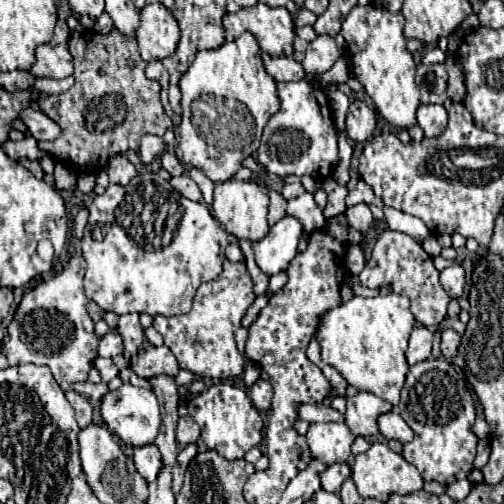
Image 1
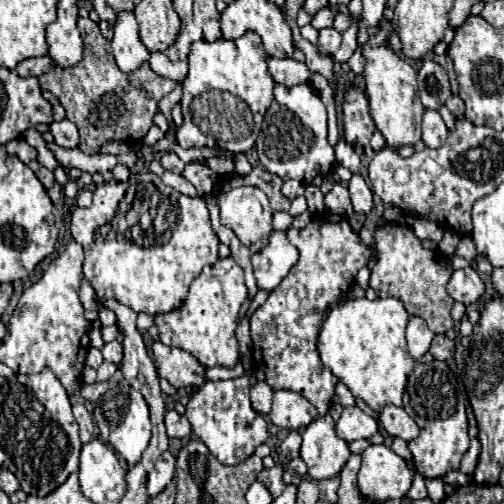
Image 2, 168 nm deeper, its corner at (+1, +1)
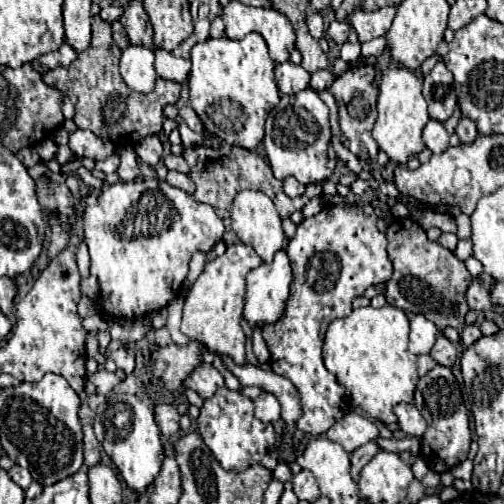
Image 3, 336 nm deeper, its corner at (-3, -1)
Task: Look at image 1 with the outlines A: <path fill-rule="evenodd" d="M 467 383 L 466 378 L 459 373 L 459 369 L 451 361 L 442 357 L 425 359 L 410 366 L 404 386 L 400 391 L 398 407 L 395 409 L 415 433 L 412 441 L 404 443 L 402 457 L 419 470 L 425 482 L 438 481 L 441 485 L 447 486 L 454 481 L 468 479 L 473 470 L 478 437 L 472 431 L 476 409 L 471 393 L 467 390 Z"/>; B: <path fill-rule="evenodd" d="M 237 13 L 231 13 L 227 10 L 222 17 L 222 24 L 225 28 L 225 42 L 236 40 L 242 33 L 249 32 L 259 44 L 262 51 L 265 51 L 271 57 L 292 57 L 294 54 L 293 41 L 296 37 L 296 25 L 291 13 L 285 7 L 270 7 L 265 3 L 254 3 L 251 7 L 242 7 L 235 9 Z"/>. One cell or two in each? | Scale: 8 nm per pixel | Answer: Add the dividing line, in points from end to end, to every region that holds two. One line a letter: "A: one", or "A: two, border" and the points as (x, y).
A: one
B: one

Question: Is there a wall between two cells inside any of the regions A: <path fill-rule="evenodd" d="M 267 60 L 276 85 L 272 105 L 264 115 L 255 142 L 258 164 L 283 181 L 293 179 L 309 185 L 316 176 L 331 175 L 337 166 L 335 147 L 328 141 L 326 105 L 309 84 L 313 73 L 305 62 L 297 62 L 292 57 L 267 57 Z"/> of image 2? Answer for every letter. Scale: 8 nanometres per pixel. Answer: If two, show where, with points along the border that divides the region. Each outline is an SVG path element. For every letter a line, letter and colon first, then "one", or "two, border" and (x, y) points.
A: two, border (308, 83), (302, 82), (289, 86), (276, 84)

